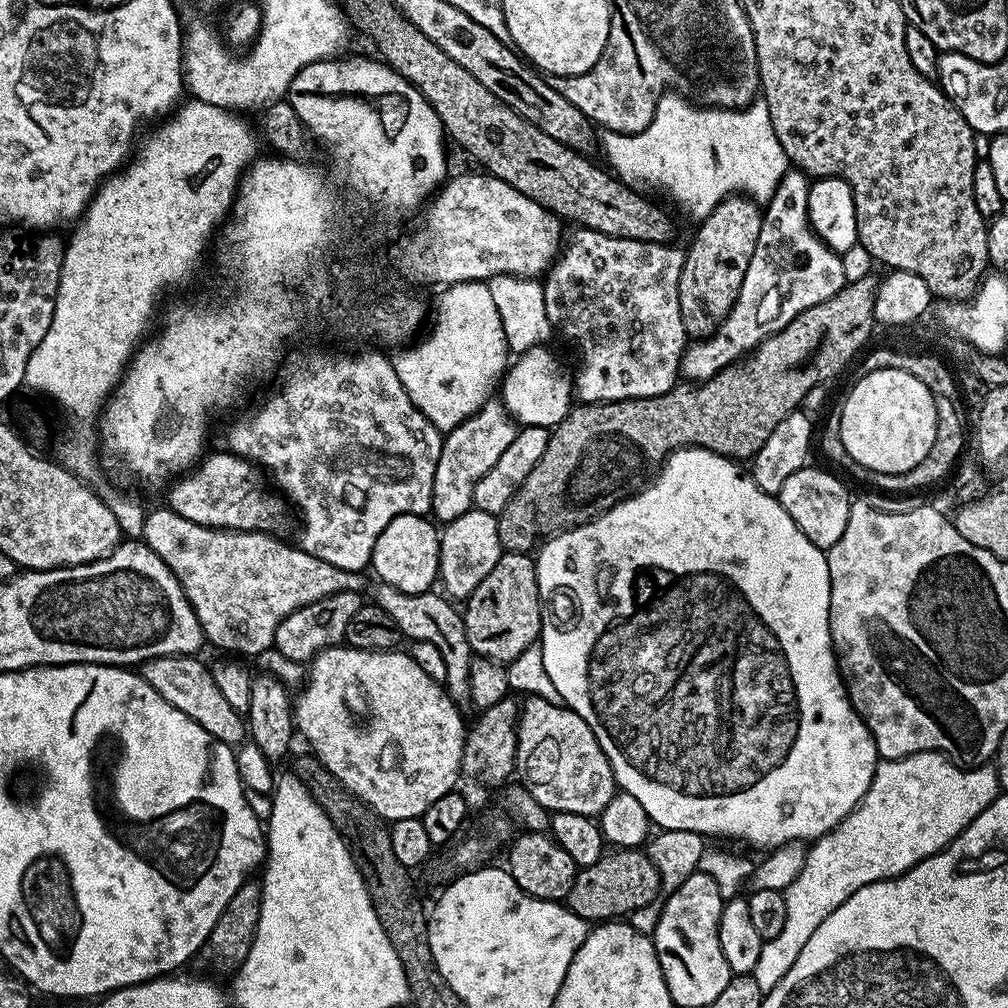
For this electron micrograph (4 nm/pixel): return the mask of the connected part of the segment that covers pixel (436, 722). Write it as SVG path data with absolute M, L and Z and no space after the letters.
M337 646L322 650L310 662L306 672L306 683L303 685L301 696L294 700L294 715L299 735L308 739L311 751L364 804L369 804L381 819L391 822L402 818L414 818L420 816L428 809L428 804L446 790L453 787L452 780L461 779L460 750L462 747L462 728L460 732L461 709L455 707L451 700L446 698L446 692L439 683L430 682L428 676L422 670L418 670L418 662L414 662L411 655L404 650L391 652L375 652L374 650L358 650L347 646Z

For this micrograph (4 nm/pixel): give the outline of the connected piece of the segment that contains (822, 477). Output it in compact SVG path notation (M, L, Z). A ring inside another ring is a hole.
M805 466L790 474L778 494L778 499L786 514L794 518L798 530L802 530L802 534L806 534L806 538L810 538L814 546L827 550L834 546L834 542L838 542L838 538L842 538L852 509L852 500L848 496L847 486L838 477L812 467Z

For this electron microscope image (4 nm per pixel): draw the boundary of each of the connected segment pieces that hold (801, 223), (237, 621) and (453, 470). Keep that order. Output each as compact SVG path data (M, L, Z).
M789 170L778 182L774 194L770 197L762 212L758 246L754 246L754 254L750 258L750 266L746 266L746 278L742 278L742 290L726 318L718 326L718 330L710 336L689 343L684 350L680 363L681 373L689 381L699 382L708 380L714 374L721 372L751 354L763 340L770 338L778 330L782 330L802 310L814 306L818 302L826 302L846 283L843 276L841 253L828 248L816 236L812 224L808 221L808 190L810 180L799 170Z
M161 506L145 515L142 540L178 578L190 606L198 614L207 643L221 648L224 654L256 658L275 645L278 626L290 613L334 594L365 591L360 572L322 562L322 558L303 552L295 543L283 544L276 538L266 532L228 532L225 528L207 528L182 518L167 506Z
M489 399L466 422L451 428L444 436L442 454L434 470L431 515L440 522L462 518L473 508L474 486L502 458L506 446L514 442L518 428L511 416L504 411L499 399Z

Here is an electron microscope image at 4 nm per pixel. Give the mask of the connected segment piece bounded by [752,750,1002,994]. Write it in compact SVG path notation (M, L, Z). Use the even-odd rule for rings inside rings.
M925 750L918 754L910 754L909 756L898 756L895 758L884 758L876 765L876 773L871 780L870 786L867 788L866 794L860 800L858 807L855 808L849 815L846 816L838 824L829 831L826 835L817 839L808 849L804 866L798 874L797 878L787 887L783 893L786 898L786 923L782 926L782 931L776 938L772 938L765 941L762 948L762 953L759 954L759 960L755 966L755 970L752 975L755 978L755 982L758 983L758 988L762 994L767 994L782 977L785 976L787 970L790 970L790 966L794 964L794 959L798 958L798 954L801 953L803 946L809 940L810 936L814 934L814 930L818 928L846 900L846 898L853 896L857 890L861 889L864 885L873 884L880 880L896 879L904 872L908 871L916 864L921 864L926 858L933 856L935 852L940 852L943 848L947 848L948 843L954 838L958 838L962 834L962 830L966 830L966 826L970 826L970 822L974 822L974 818L978 818L978 814L982 814L982 810L986 810L986 806L990 806L996 797L1000 795L1002 789L1000 786L1000 779L996 776L995 767L992 766L961 766L954 761L949 760L943 752L939 750Z

